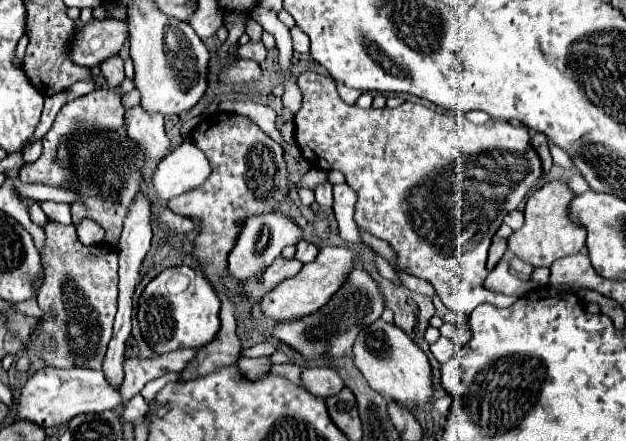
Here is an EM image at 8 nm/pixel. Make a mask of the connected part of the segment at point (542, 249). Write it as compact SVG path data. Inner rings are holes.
M549 182L535 190L527 204L525 204L525 224L517 232L513 232L507 238L509 250L519 256L523 262L531 266L545 266L551 268L551 264L563 256L577 254L585 246L585 230L571 222L567 216L567 206L573 198L573 192L563 182Z

